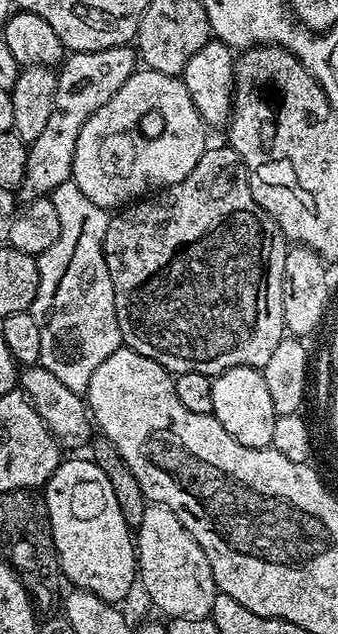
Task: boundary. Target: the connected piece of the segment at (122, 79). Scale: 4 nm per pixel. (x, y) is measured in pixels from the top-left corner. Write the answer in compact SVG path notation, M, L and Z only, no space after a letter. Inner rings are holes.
M130 47L70 53L61 62L57 70L58 86L54 96L54 110L52 115L48 115L48 124L45 125L44 132L35 141L29 142L26 150L26 174L22 180L21 196L26 196L26 199L44 197L53 193L56 187L60 187L60 183L71 180L72 155L76 151L76 139L80 135L80 127L84 127L86 120L96 111L100 111L100 107L104 107L104 103L108 103L108 99L112 99L112 95L116 95L116 91L120 91L120 87L124 87L126 80L135 72L136 53Z

